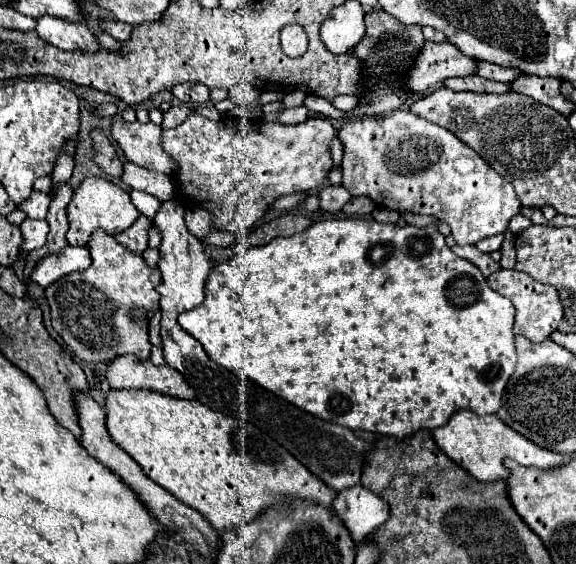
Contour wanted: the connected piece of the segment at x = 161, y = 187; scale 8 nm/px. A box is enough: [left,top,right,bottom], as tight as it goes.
[121,162,175,200]

